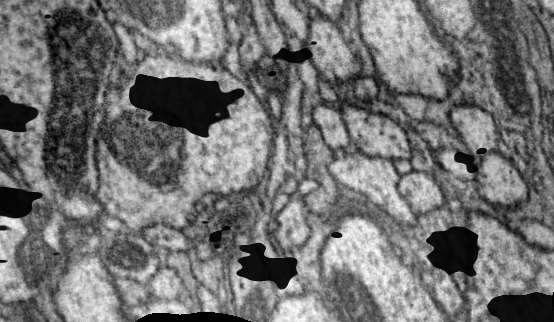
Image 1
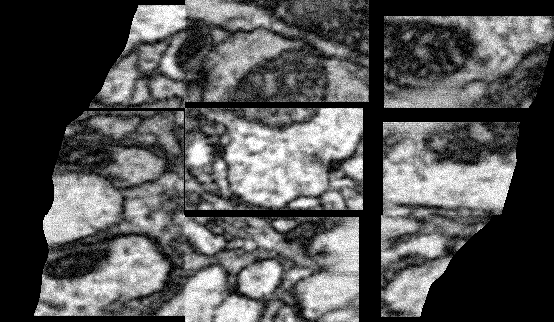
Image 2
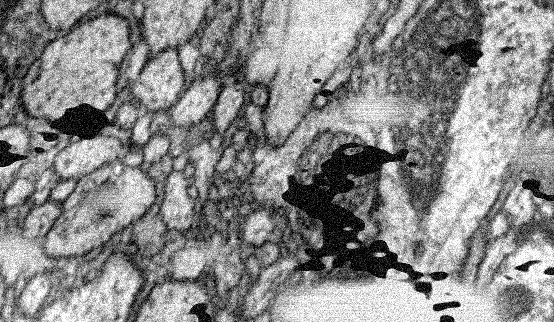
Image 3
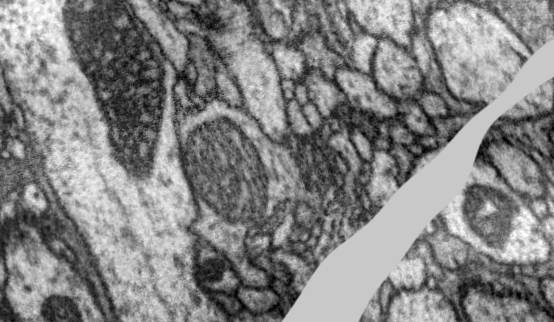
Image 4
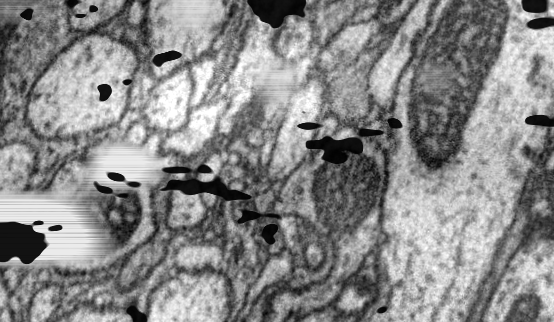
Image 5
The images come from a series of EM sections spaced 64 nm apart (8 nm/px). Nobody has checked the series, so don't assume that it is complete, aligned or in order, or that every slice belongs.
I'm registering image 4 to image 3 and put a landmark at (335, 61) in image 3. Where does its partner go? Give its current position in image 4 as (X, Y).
(215, 54)

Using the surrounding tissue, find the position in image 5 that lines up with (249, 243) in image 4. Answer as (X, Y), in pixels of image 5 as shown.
(329, 260)

